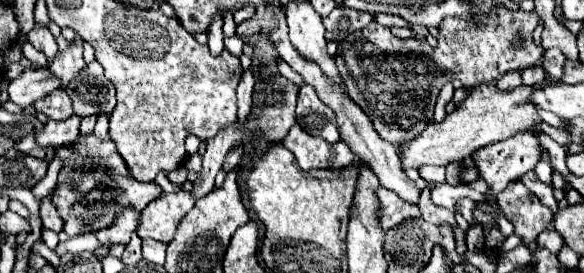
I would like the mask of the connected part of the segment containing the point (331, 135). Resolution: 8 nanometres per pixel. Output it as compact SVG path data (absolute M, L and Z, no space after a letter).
M302 85L298 91L298 103L296 103L296 123L310 135L322 137L328 143L340 141L338 123L334 111L324 105L312 85Z

